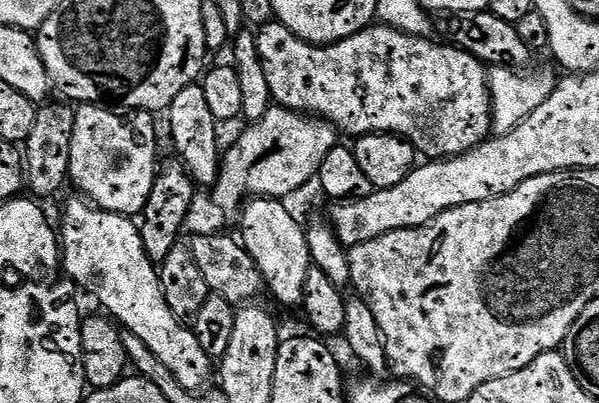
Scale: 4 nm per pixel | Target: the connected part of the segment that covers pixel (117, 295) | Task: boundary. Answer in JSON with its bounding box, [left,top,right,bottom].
[61,194,169,336]

